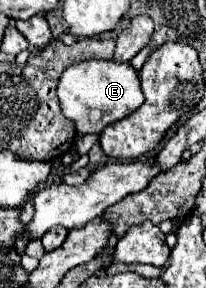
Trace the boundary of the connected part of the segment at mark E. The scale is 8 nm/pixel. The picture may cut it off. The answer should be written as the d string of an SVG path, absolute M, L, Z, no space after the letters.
M86 60L64 70L58 82L58 100L62 114L76 126L80 134L100 134L108 124L114 124L144 104L138 72L130 62Z

